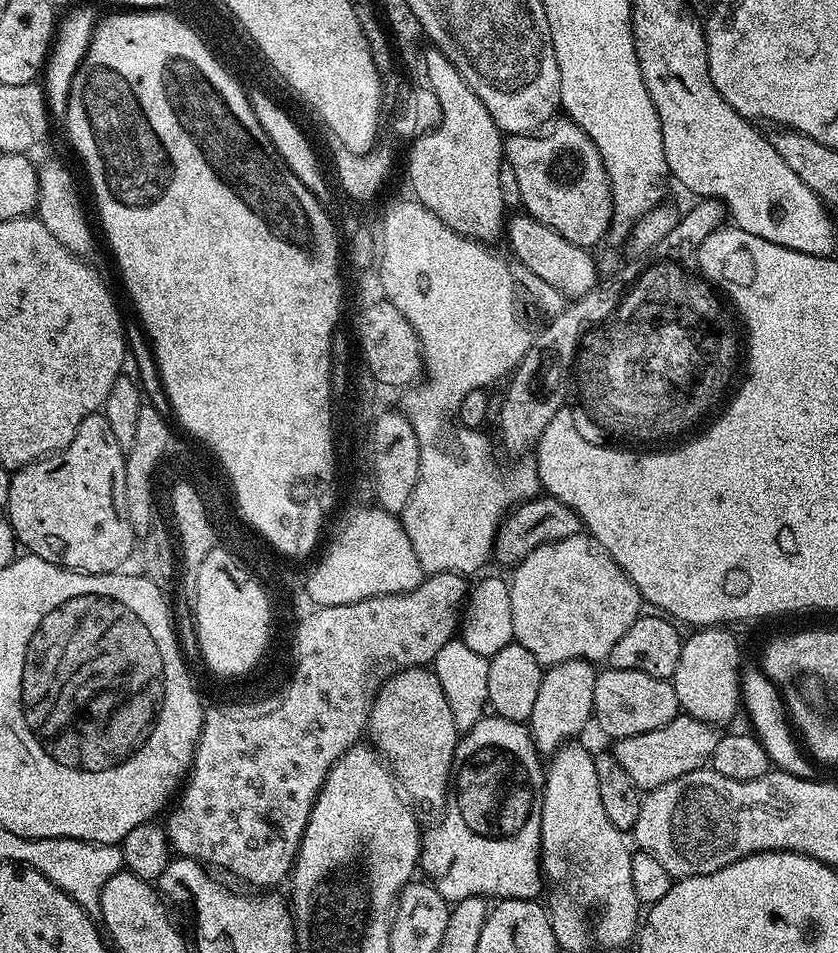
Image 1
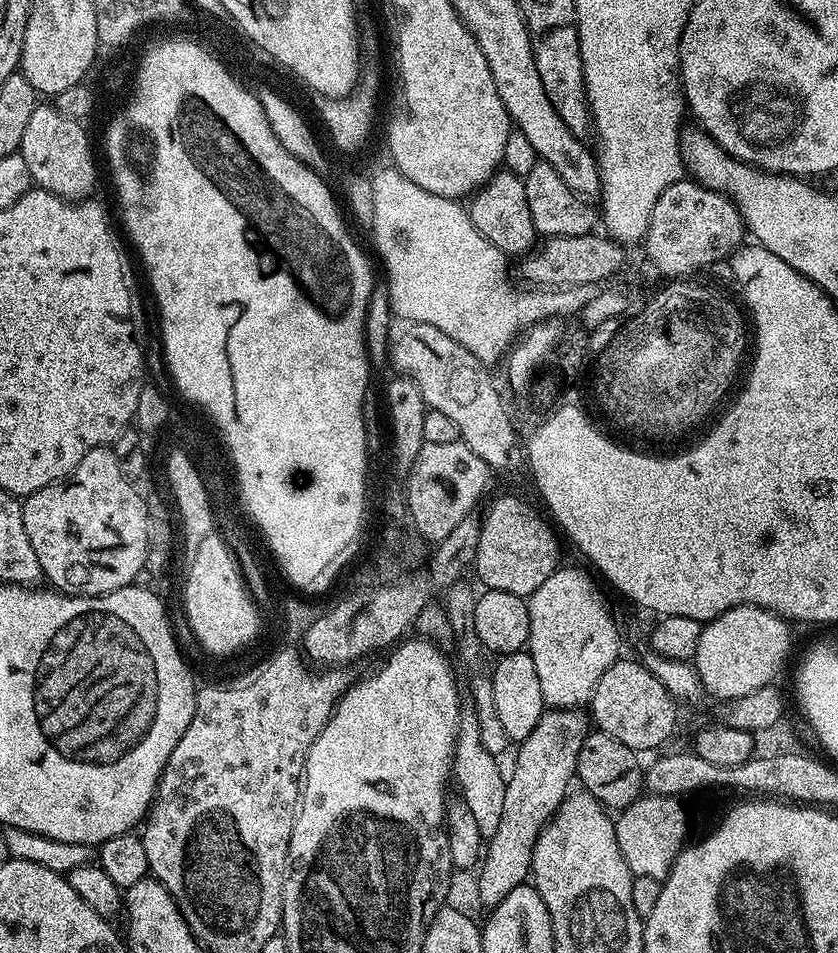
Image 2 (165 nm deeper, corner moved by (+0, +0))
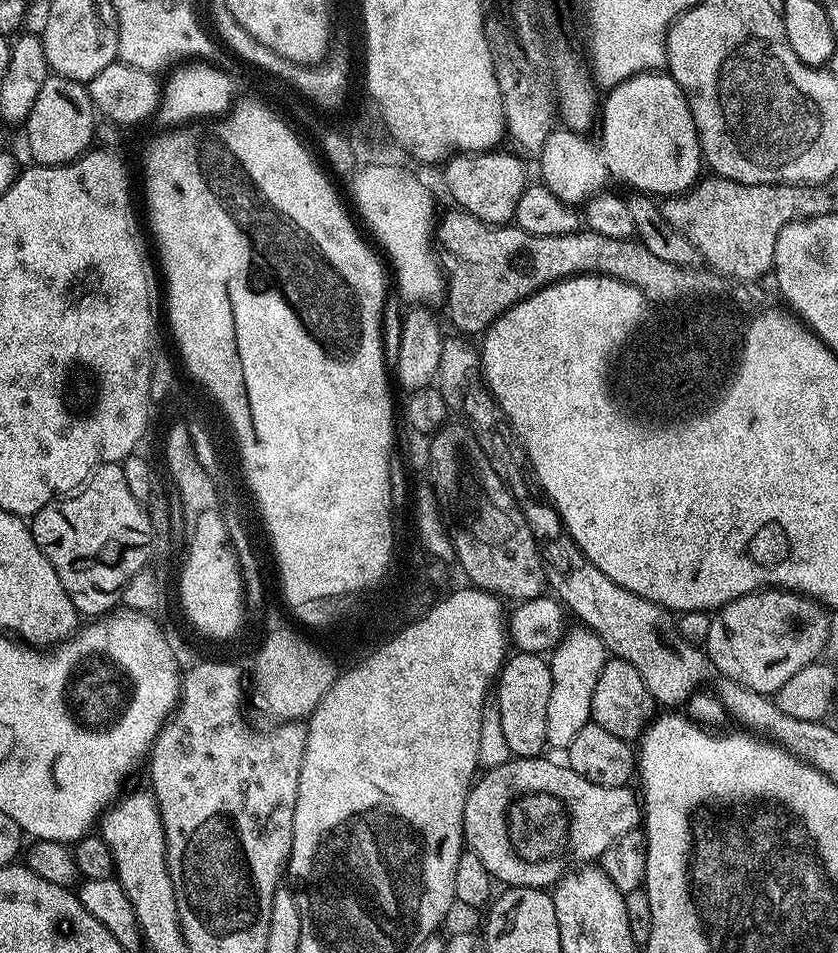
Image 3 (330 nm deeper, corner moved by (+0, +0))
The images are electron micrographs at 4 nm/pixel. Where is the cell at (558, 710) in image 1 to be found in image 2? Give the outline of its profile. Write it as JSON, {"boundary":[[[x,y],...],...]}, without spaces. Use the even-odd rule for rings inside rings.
{"boundary":[[[548,708],[538,718],[538,726],[525,740],[519,741],[516,752],[516,765],[512,773],[507,773],[504,785],[504,801],[502,802],[502,822],[498,822],[498,830],[487,837],[486,847],[482,852],[482,859],[478,864],[476,876],[476,892],[480,900],[485,904],[485,909],[491,910],[510,894],[519,884],[529,879],[534,858],[534,846],[538,842],[540,832],[547,826],[552,815],[558,810],[565,796],[570,791],[568,783],[576,776],[576,763],[578,762],[578,750],[582,750],[582,742],[588,737],[590,731],[589,721],[583,711],[573,708]]]}

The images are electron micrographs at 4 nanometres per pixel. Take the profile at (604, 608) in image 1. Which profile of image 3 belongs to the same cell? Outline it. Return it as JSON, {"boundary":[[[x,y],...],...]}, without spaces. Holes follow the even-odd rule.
{"boundary":[[[583,626],[569,627],[560,637],[559,643],[550,653],[550,702],[546,705],[546,738],[547,747],[567,750],[574,742],[574,734],[589,724],[592,718],[592,699],[594,686],[602,674],[602,666],[610,658],[602,638]]]}

